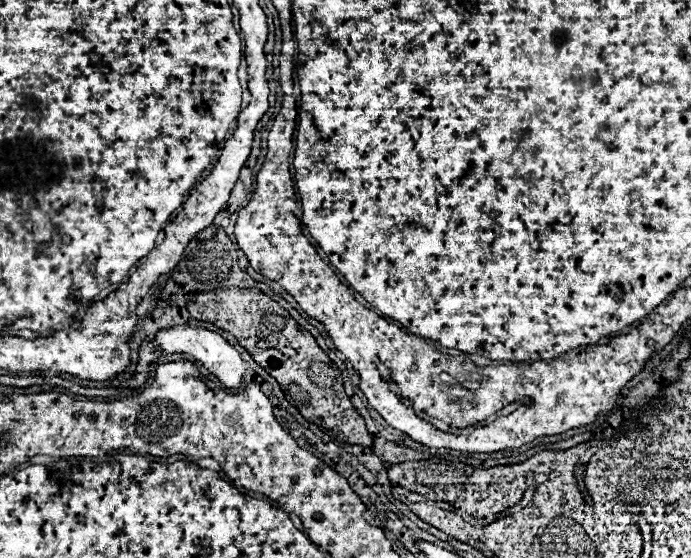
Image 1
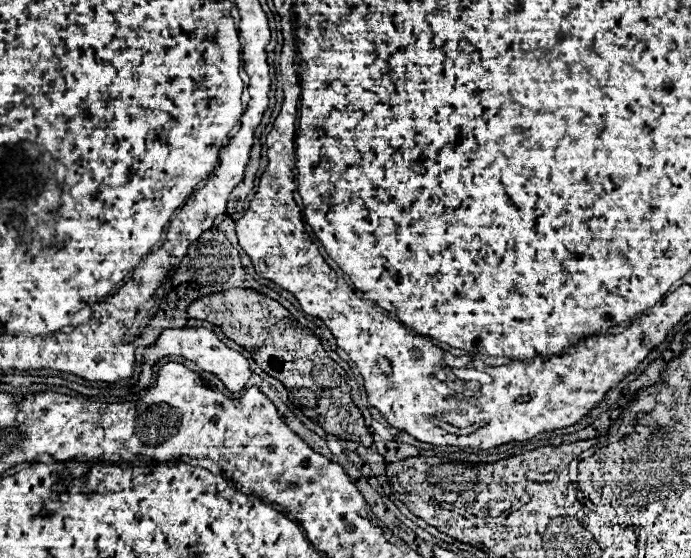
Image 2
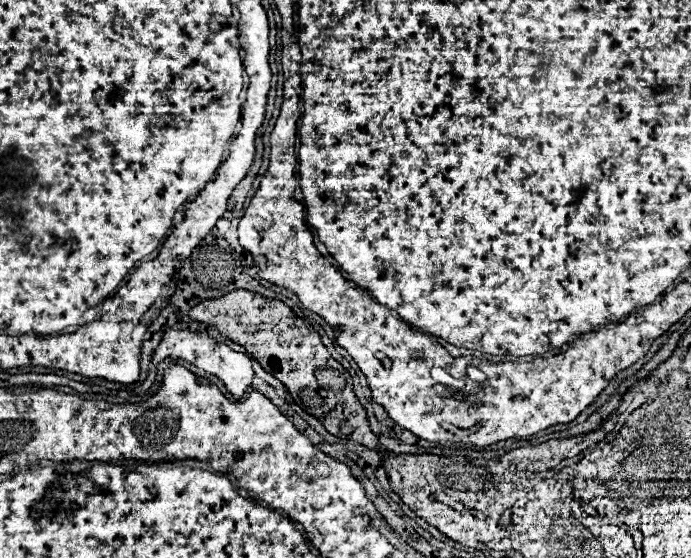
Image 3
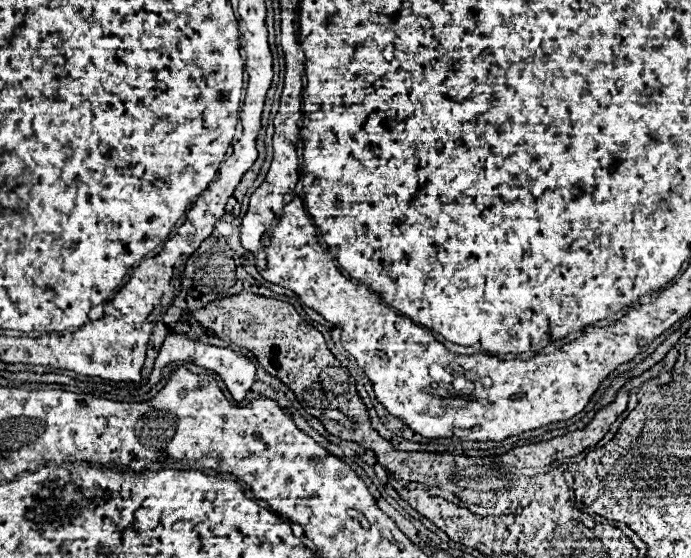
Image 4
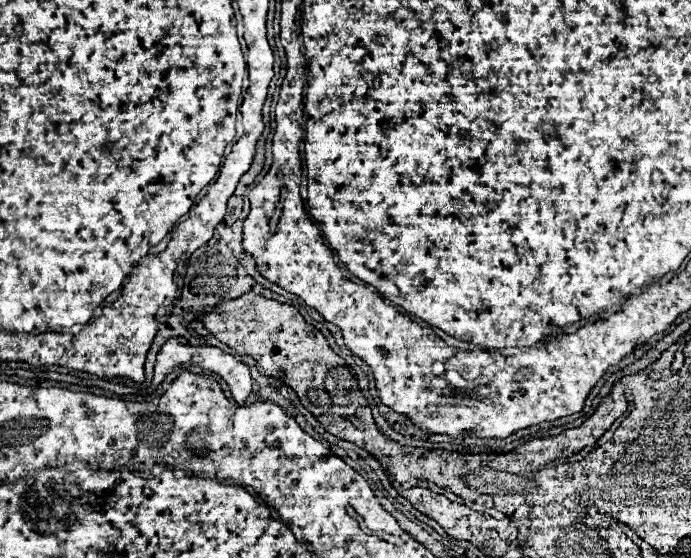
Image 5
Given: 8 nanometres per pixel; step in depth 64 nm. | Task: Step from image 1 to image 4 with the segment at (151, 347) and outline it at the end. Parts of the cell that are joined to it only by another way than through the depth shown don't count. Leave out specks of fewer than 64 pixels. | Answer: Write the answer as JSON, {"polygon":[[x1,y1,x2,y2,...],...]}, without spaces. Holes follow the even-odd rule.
{"polygon":[[168,334,166,340,164,340,164,344,160,346,158,356,156,356,154,370,152,370,152,374,150,374,150,386,154,386,156,382,160,382,160,370,162,370,166,364,170,364,170,362,194,362,196,366,200,366,200,368,204,368,204,370,216,372,216,374,224,380,228,392,232,394,232,398,234,398,236,402,244,400,244,396,250,392,250,388,252,388,252,384,254,384,254,372,256,372,256,368,254,368,254,364,252,364,246,356,236,354,236,352,230,350,230,348,212,346,212,344,206,344,206,342,194,342,194,340,186,338,184,334]]}

